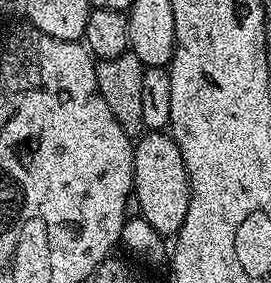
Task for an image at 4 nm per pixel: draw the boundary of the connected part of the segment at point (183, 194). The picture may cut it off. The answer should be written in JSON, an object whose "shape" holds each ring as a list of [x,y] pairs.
{"shape":[[[148,130],[135,141],[132,150],[132,187],[134,204],[140,207],[139,215],[150,224],[160,237],[172,238],[186,218],[190,206],[190,186],[186,174],[186,162],[182,162],[182,150],[178,150],[176,141],[164,130]]]}

